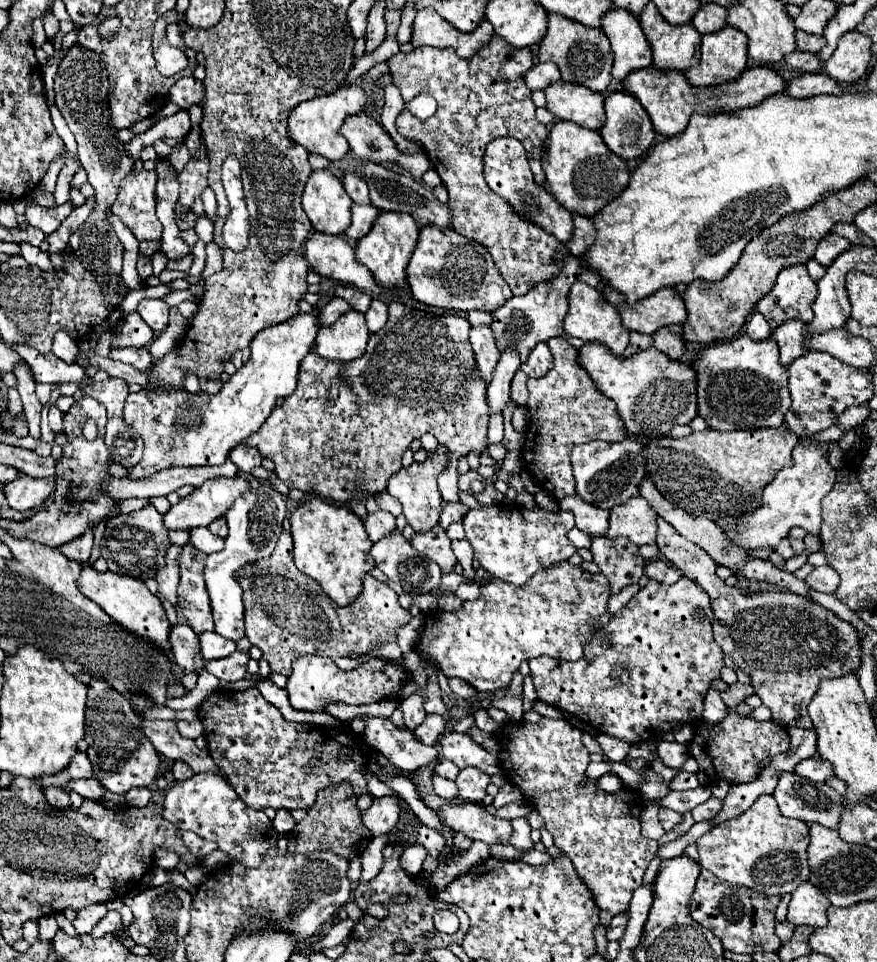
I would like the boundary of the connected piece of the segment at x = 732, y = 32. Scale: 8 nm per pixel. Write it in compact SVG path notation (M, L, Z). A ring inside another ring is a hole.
M724 26L714 34L702 36L702 58L698 66L686 70L686 78L692 86L718 86L734 82L748 68L748 36L732 26Z

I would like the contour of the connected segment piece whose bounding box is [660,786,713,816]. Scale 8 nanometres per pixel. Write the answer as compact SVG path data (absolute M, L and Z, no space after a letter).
M698 786L695 789L684 790L684 792L670 792L670 796L662 798L662 806L668 806L676 812L685 815L691 811L698 804L702 803L702 797L705 797L705 801L711 798L712 792L709 786Z

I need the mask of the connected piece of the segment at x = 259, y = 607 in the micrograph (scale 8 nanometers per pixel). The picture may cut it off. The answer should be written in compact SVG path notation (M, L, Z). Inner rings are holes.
M282 532L270 558L248 562L238 570L238 584L244 590L244 622L248 640L258 646L272 672L290 676L290 666L298 656L348 656L356 658L370 650L372 642L396 640L396 630L410 622L410 612L398 604L398 594L372 578L364 578L364 592L350 606L336 606L320 584L302 574L292 560L292 536Z

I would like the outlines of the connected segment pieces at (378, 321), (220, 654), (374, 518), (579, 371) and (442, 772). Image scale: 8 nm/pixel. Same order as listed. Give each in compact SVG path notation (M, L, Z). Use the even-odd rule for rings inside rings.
M372 300L368 312L365 314L366 324L370 333L376 333L384 328L388 320L388 306L384 300Z
M214 632L200 634L200 646L202 646L204 660L226 658L236 650L236 642L230 642L228 638L222 638L220 634L214 634Z
M376 510L376 512L372 512L372 514L368 512L368 514L366 514L366 520L362 520L362 522L364 522L366 532L370 534L370 540L376 542L378 538L384 538L386 532L390 532L390 530L396 528L394 520L396 520L396 518L394 518L390 512Z
M564 338L548 340L548 348L554 356L554 368L544 378L528 380L528 430L522 444L524 468L536 478L538 486L556 500L574 494L574 476L570 466L570 452L578 444L592 440L622 442L624 422L616 412L616 406L606 398L578 364L578 350Z
M440 760L438 764L436 764L436 768L434 768L434 772L438 774L438 776L442 776L442 778L448 778L448 780L456 780L456 776L458 776L458 766L454 766L450 760Z

